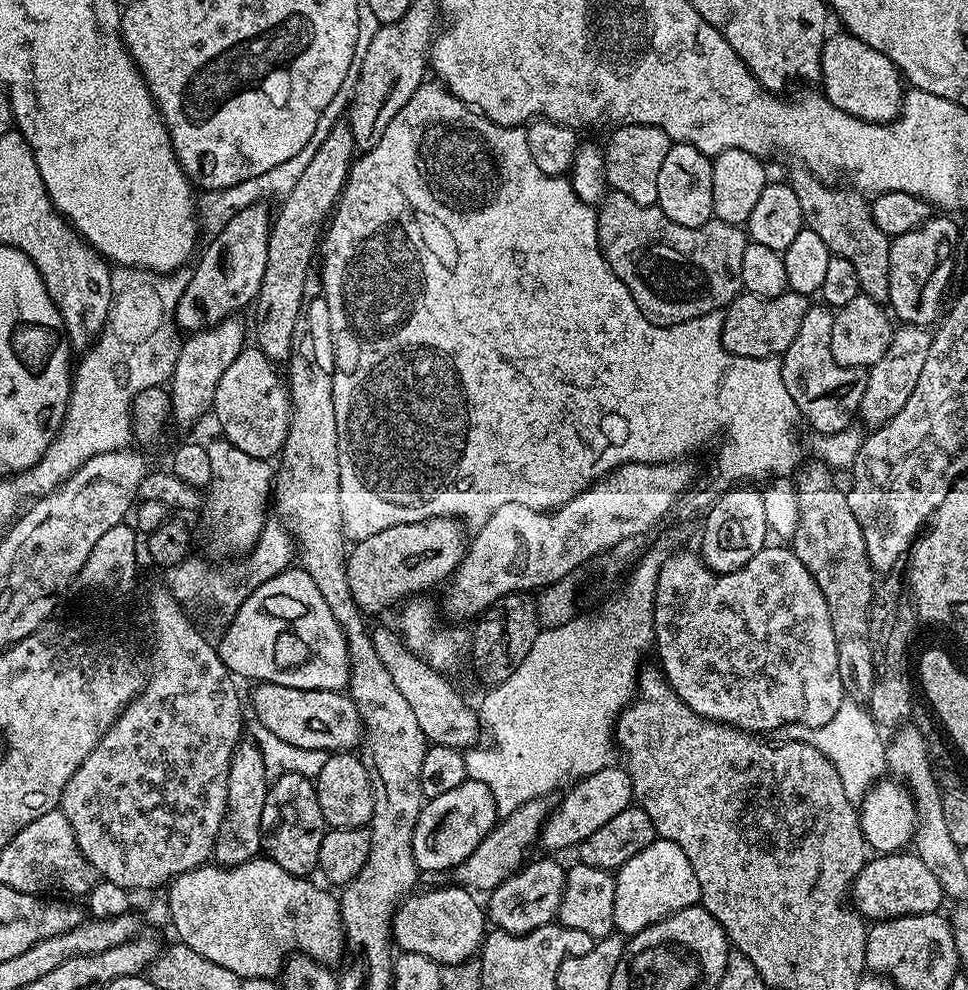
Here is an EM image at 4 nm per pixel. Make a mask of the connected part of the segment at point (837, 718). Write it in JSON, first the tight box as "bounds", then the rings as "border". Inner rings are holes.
{"bounds":[774,699,888,802],"border":[[[845,699],[844,704],[838,706],[838,714],[834,714],[834,718],[830,718],[830,722],[826,722],[826,726],[811,728],[805,724],[784,724],[774,733],[775,739],[779,742],[802,742],[806,746],[814,746],[814,750],[821,752],[832,763],[834,770],[838,770],[838,778],[842,778],[842,787],[846,789],[846,798],[850,798],[854,802],[863,800],[872,785],[885,775],[888,767],[886,740],[880,735],[882,735],[882,729],[872,713],[863,703],[850,699]]]}

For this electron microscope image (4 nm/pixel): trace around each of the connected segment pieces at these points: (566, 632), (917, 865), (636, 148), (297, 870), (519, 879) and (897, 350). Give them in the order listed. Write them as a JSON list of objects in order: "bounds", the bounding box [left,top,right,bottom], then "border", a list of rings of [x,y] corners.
[{"bounds":[464,614,652,817],"border":[[[580,614],[567,620],[565,624],[559,624],[553,628],[545,627],[540,631],[534,638],[534,646],[530,646],[530,650],[526,653],[526,658],[522,658],[522,662],[518,662],[514,674],[510,674],[510,678],[506,678],[501,684],[487,689],[489,692],[485,694],[484,701],[481,702],[480,706],[478,704],[478,713],[487,735],[488,732],[492,735],[492,745],[489,748],[477,746],[467,749],[464,752],[464,761],[466,762],[468,779],[482,782],[482,786],[487,786],[490,794],[494,794],[497,817],[509,816],[526,802],[547,797],[549,795],[547,792],[554,791],[563,780],[569,779],[568,781],[571,781],[573,778],[583,778],[606,767],[604,740],[611,741],[613,739],[616,719],[632,703],[636,695],[638,677],[642,671],[640,659],[643,658],[644,651],[647,649],[649,651],[652,643],[648,639],[648,624],[608,624],[608,616],[604,616],[604,620],[589,620],[586,615]]]},{"bounds":[850,850,946,922],"border":[[[901,850],[869,859],[852,884],[850,900],[865,921],[875,922],[899,916],[940,912],[940,903],[945,903],[946,897],[933,871],[911,851]]]},{"bounds":[603,124,674,205],"border":[[[626,124],[617,127],[613,132],[616,133],[609,138],[608,144],[603,145],[604,177],[608,180],[608,188],[626,194],[626,198],[639,204],[655,205],[658,198],[658,170],[662,170],[662,162],[674,141],[662,129],[649,124]]]},{"bounds":[260,774,325,877],"border":[[[281,774],[275,777],[266,794],[266,806],[262,806],[260,839],[267,859],[278,862],[278,866],[290,874],[311,877],[311,872],[315,873],[318,868],[318,850],[322,846],[325,831],[315,783],[302,774]]]},{"bounds":[486,860,568,936],"border":[[[536,860],[525,863],[520,871],[506,877],[501,884],[493,888],[486,896],[486,916],[497,929],[521,936],[553,923],[557,919],[562,894],[566,886],[568,873],[565,865],[556,860]]]},{"bounds":[857,322,932,430],"border":[[[904,322],[893,329],[886,354],[872,364],[865,375],[862,401],[859,403],[857,415],[867,425],[867,429],[875,430],[884,425],[906,404],[918,384],[931,345],[932,332],[923,325]]]}]

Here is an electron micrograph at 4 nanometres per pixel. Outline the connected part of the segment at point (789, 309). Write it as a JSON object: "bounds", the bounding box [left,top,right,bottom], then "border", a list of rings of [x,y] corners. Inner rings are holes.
{"bounds":[720,290,809,358],"border":[[[791,290],[767,298],[744,292],[727,305],[724,312],[724,325],[720,331],[724,349],[742,358],[766,358],[782,354],[790,342],[794,342],[794,334],[798,334],[798,326],[802,326],[802,318],[806,318],[809,306],[809,297]]]}

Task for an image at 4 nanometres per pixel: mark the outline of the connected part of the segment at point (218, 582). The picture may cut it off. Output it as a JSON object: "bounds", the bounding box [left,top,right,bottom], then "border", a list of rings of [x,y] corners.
{"bounds":[166,519,294,618],"border":[[[269,519],[265,523],[256,544],[239,558],[232,558],[229,564],[221,568],[211,568],[202,557],[197,554],[189,555],[176,568],[167,573],[166,586],[172,591],[172,597],[179,600],[181,605],[209,604],[216,612],[221,612],[224,618],[230,618],[246,602],[246,598],[262,582],[270,582],[280,572],[284,572],[294,564],[294,541],[292,533],[284,527],[279,519]]]}

